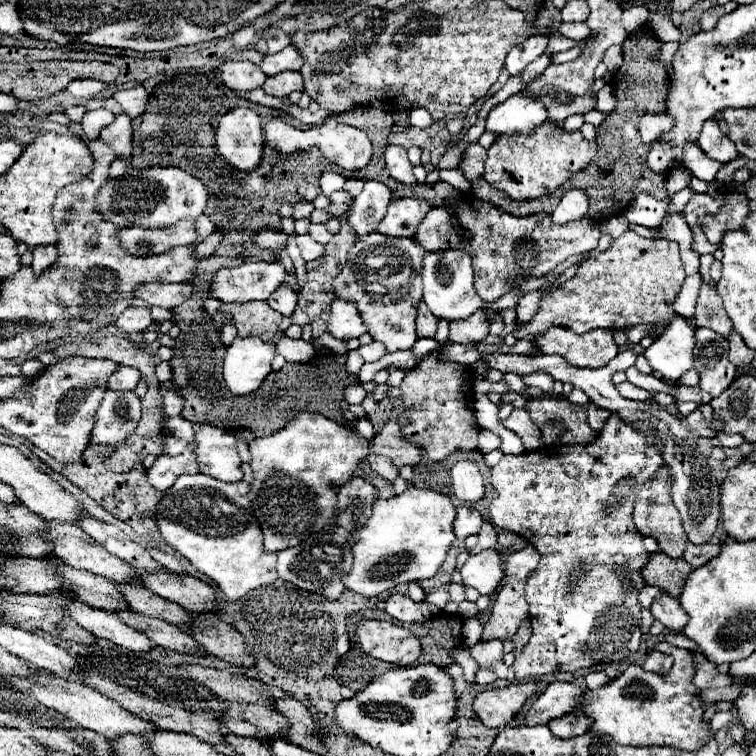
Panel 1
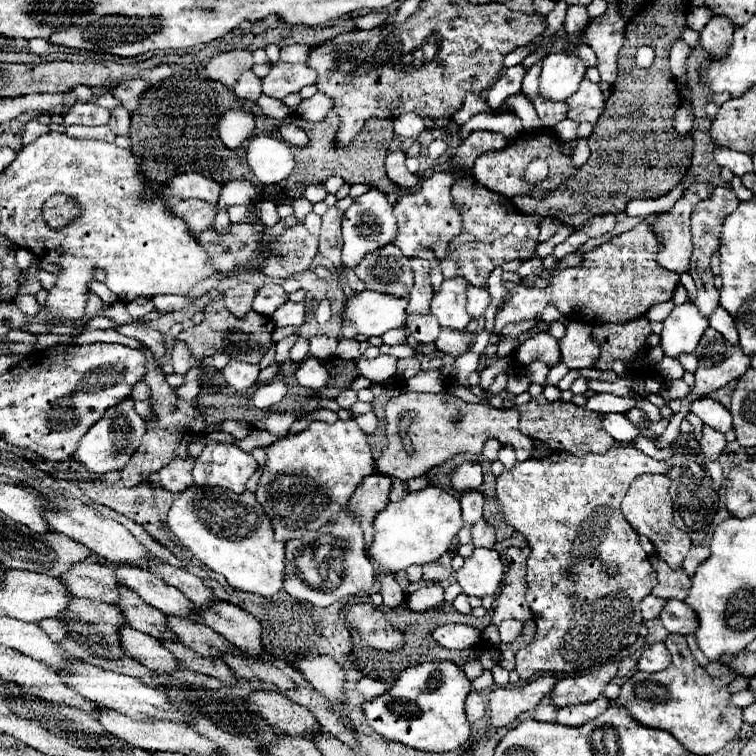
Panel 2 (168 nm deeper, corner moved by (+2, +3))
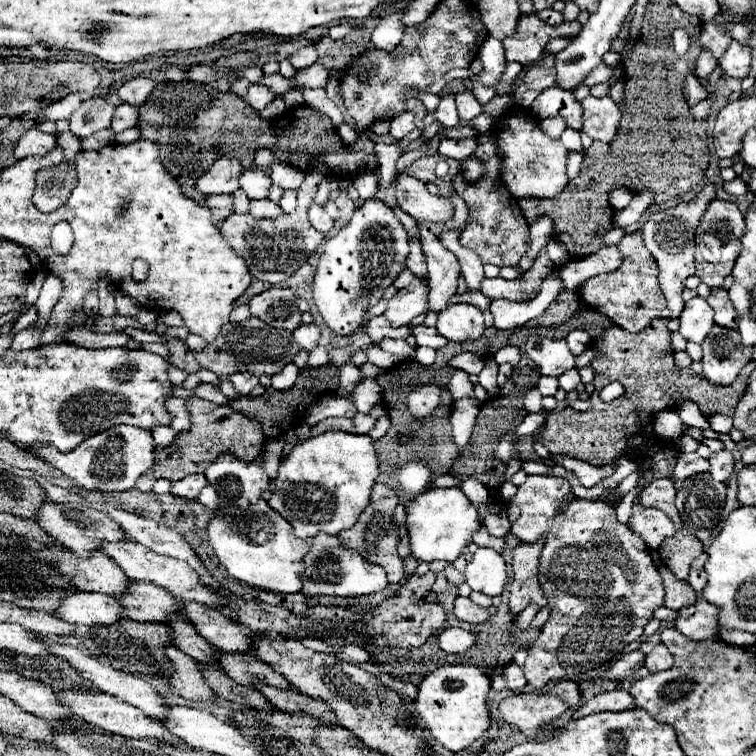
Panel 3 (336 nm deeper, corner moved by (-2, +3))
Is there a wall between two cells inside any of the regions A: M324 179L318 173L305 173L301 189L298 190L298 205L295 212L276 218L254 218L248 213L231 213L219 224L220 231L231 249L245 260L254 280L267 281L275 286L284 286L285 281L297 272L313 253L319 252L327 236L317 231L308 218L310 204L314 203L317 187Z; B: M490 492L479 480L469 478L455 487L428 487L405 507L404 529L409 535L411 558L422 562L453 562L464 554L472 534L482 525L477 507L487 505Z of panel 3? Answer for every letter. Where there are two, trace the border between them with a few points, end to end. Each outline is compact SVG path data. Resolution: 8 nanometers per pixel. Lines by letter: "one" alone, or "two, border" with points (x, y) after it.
A: one
B: two, border (460, 485), (459, 487), (466, 498), (476, 507)

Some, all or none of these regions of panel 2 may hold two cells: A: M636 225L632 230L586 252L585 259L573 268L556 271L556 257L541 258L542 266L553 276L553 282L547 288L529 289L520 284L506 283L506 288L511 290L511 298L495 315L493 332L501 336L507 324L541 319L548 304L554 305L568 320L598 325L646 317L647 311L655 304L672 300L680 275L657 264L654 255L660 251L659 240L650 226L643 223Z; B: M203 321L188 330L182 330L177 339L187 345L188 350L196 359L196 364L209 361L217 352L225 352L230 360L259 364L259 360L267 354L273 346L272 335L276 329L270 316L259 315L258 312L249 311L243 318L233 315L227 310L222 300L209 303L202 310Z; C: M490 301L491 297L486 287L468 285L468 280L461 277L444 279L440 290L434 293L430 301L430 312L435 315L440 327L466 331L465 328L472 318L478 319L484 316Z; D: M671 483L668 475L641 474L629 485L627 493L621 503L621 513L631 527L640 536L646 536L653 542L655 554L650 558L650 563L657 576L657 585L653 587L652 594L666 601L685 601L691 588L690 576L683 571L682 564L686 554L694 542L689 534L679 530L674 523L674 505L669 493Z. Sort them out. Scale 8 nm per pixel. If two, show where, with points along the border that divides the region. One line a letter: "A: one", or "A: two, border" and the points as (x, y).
A: one
B: one
C: two, border (468, 285), (465, 288), (465, 309), (472, 317)
D: two, border (654, 554), (663, 559), (672, 568), (681, 569)

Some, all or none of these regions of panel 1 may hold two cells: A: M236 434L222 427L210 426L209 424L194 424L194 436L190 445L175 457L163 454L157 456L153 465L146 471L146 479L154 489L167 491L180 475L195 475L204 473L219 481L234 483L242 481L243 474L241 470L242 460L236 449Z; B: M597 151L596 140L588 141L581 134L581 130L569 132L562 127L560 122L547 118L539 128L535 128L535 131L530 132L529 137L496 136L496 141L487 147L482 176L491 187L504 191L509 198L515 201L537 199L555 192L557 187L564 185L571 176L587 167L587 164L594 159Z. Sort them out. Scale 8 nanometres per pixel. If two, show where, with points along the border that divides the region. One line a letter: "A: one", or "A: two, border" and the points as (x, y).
A: two, border (190, 444), (195, 458), (199, 472)
B: one

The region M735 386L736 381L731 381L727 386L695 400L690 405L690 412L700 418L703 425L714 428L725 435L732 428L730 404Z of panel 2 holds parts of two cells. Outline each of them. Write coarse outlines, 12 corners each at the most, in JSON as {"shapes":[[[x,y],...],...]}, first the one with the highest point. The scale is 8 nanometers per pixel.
{"shapes":[[[736,381],[709,393],[707,397],[730,409]],[[707,396],[695,400],[690,412],[703,425],[723,433],[731,430],[730,409]]]}

